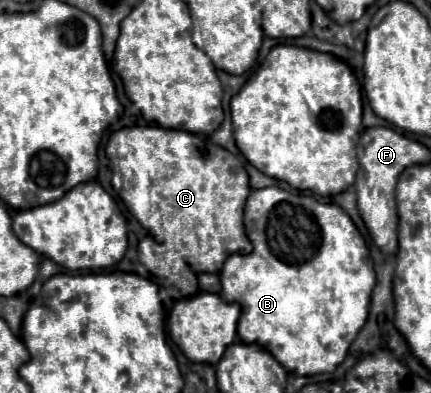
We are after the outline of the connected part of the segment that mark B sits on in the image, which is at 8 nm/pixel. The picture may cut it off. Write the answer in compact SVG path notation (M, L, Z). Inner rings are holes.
M282 188L252 190L244 208L244 224L254 250L246 258L228 258L220 272L220 296L242 306L240 340L270 350L288 372L298 376L334 372L368 318L370 294L376 282L362 234L340 206L316 202L312 196L308 204L306 194L290 194Z

